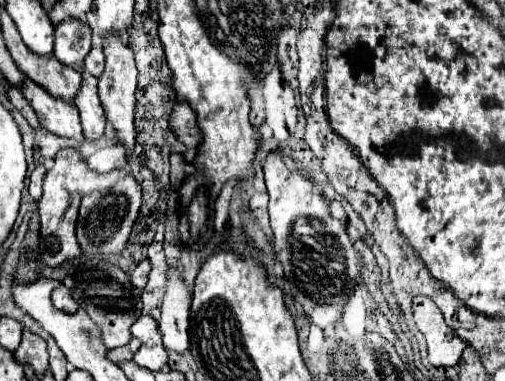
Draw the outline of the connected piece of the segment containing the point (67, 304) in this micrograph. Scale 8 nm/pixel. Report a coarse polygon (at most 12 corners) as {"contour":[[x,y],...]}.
{"contour":[[59,286],[53,292],[53,304],[73,314],[79,306],[73,302],[69,288]]}

